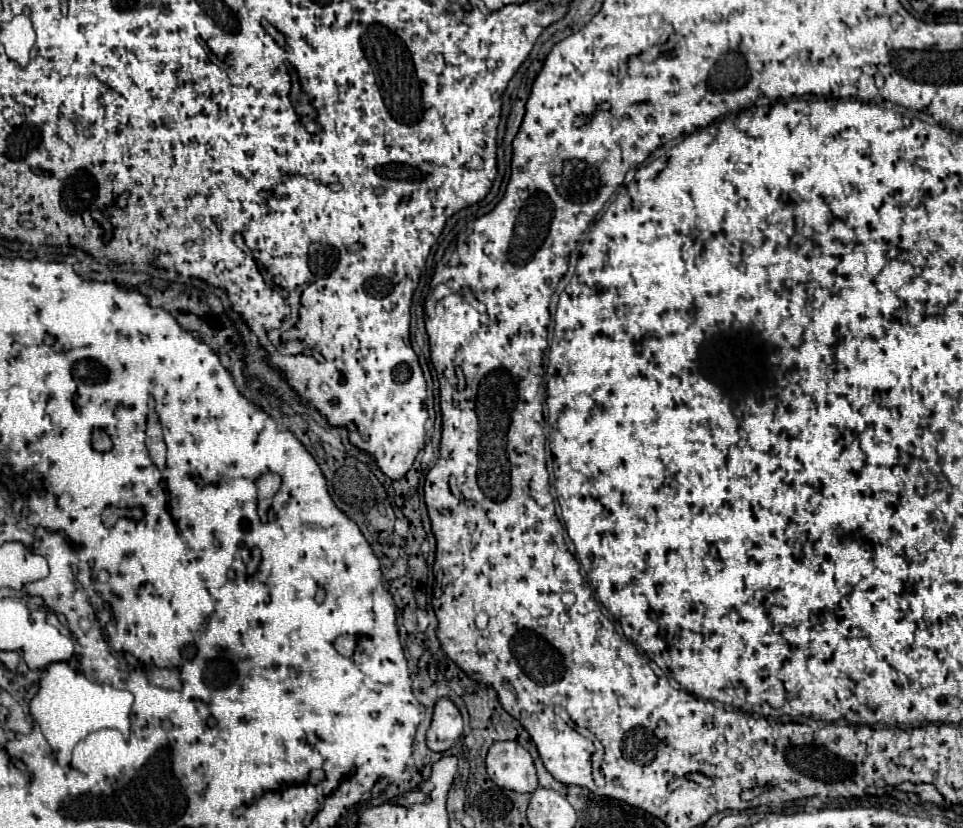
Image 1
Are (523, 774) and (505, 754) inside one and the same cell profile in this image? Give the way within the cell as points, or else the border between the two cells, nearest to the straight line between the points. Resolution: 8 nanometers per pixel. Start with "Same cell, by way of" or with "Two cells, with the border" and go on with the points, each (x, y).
Same cell, by way of (513, 764)

